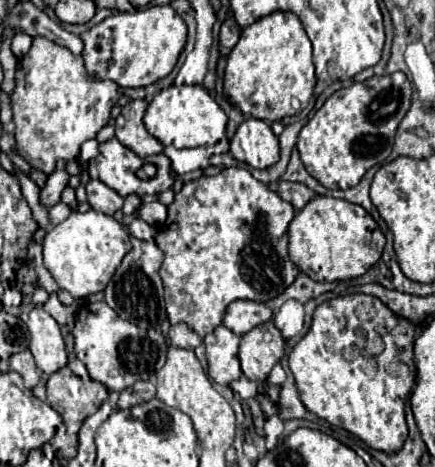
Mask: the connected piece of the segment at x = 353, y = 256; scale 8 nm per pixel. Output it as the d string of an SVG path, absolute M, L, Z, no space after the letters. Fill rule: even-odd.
M315 196L289 224L289 256L315 282L363 276L383 254L385 236L365 208L339 198Z

